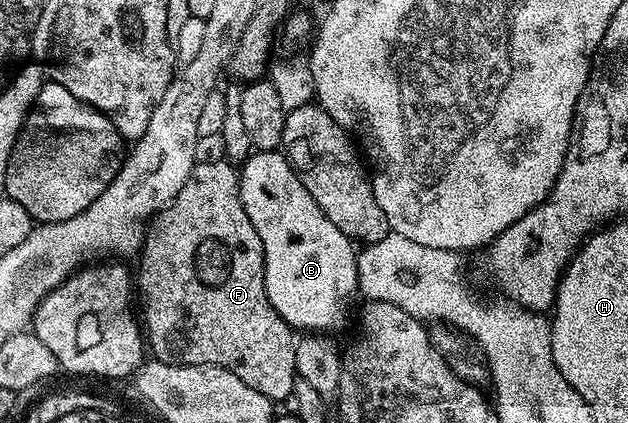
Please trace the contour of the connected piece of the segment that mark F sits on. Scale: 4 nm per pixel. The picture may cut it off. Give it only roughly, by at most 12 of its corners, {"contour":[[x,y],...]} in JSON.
{"contour":[[228,161],[152,220],[135,283],[158,363],[268,399],[297,380]]}

